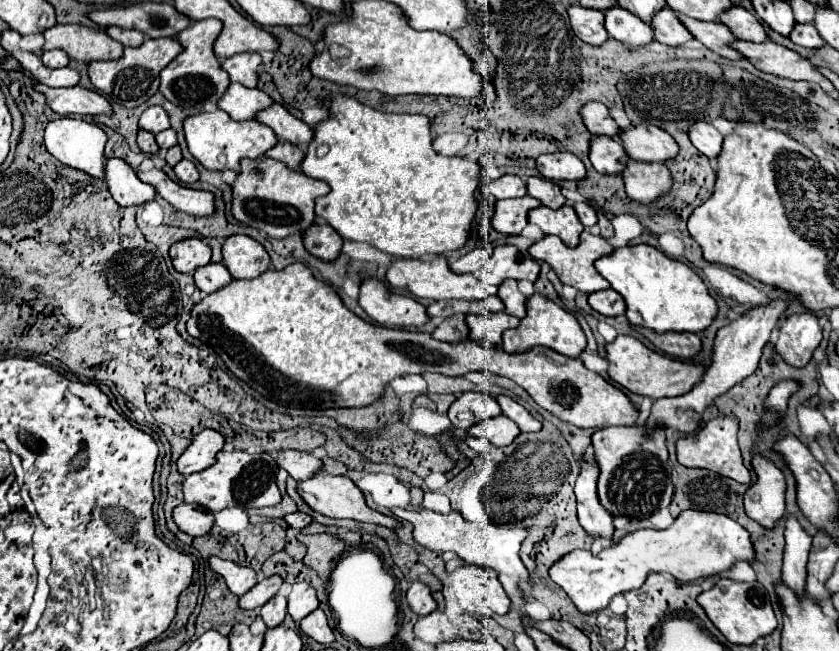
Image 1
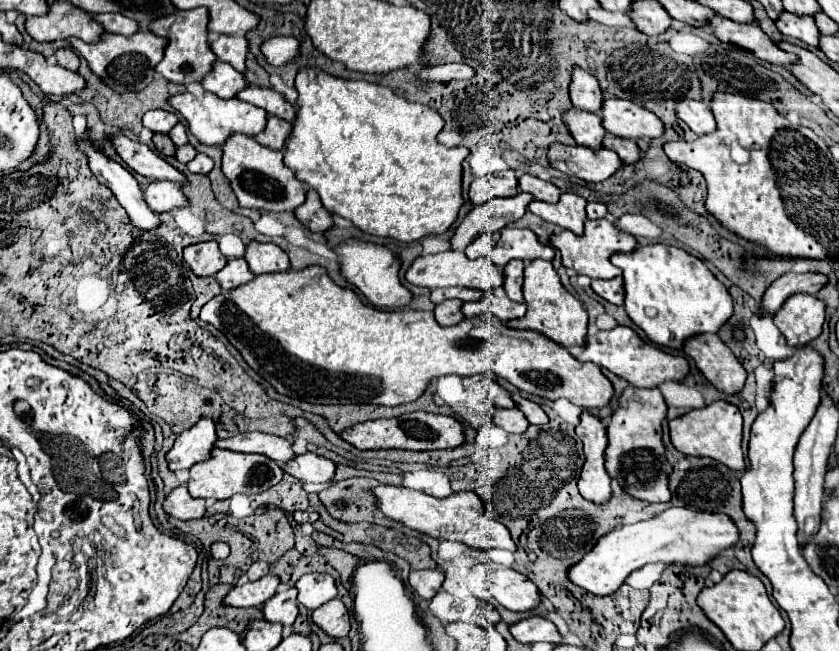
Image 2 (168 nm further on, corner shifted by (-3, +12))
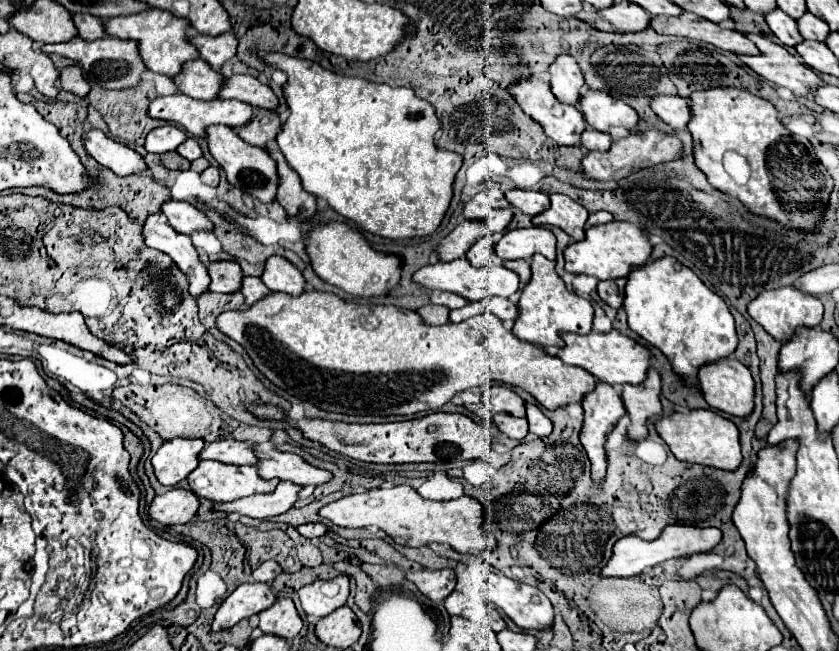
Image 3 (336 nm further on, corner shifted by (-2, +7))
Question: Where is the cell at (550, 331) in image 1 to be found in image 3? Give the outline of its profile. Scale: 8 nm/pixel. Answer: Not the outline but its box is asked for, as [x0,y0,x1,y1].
[513,254,593,348]

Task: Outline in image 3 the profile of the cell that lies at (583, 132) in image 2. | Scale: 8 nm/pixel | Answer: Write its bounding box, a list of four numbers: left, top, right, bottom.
[511,76,587,146]

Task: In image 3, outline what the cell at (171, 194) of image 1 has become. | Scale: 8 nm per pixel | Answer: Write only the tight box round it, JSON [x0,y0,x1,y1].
[85,128,147,176]

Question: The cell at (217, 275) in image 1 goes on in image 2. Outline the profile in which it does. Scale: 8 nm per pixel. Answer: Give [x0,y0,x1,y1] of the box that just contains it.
[216,259,254,291]

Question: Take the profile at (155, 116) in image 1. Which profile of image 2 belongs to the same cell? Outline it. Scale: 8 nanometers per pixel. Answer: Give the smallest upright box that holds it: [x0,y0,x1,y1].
[142,111,178,135]

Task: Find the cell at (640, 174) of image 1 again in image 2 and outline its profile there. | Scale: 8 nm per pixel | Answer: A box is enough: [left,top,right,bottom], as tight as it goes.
[602,133,640,165]

